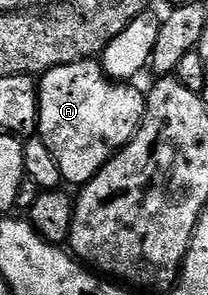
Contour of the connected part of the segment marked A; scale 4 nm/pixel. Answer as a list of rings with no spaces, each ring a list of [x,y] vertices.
[[[96,60],[50,68],[45,74],[39,75],[38,89],[38,136],[44,141],[46,148],[50,148],[54,160],[58,160],[61,179],[72,188],[85,186],[134,137],[140,121],[144,119],[145,91],[135,90],[132,84],[121,84],[109,78],[104,73],[103,65]]]

